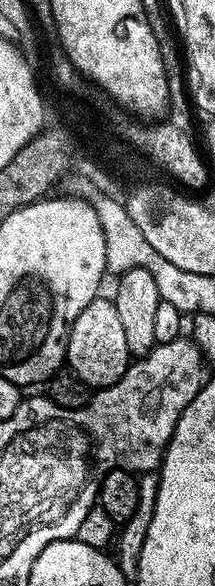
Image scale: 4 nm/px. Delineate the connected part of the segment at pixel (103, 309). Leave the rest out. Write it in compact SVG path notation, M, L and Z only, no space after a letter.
M111 298L92 299L90 305L86 305L82 313L78 313L68 331L67 366L88 388L99 389L117 383L126 373L129 362L126 337L115 302Z

